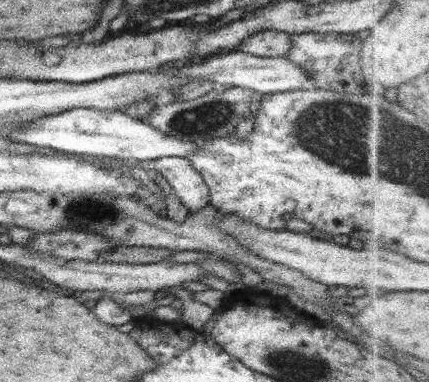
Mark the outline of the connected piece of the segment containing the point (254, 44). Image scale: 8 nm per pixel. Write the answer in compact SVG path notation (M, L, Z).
M270 28L255 31L253 35L247 36L247 39L243 39L237 49L264 58L285 57L291 49L291 34Z

